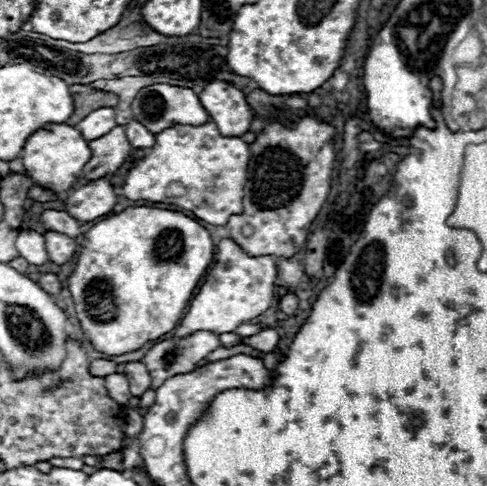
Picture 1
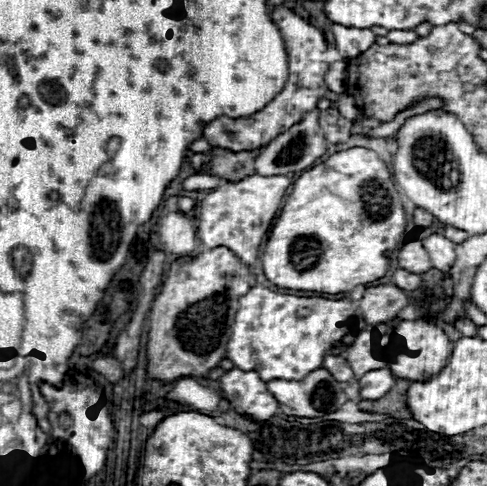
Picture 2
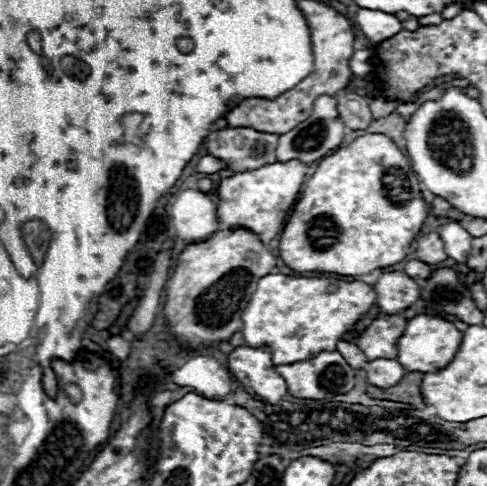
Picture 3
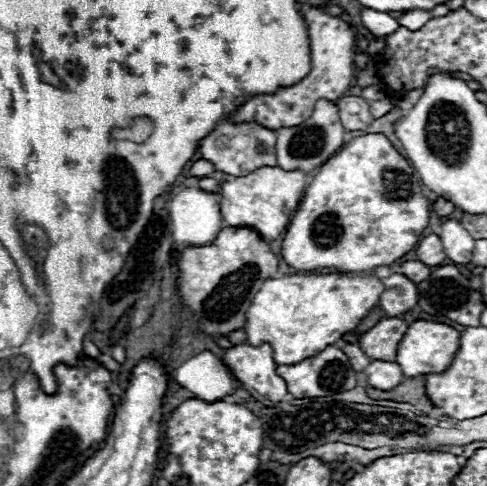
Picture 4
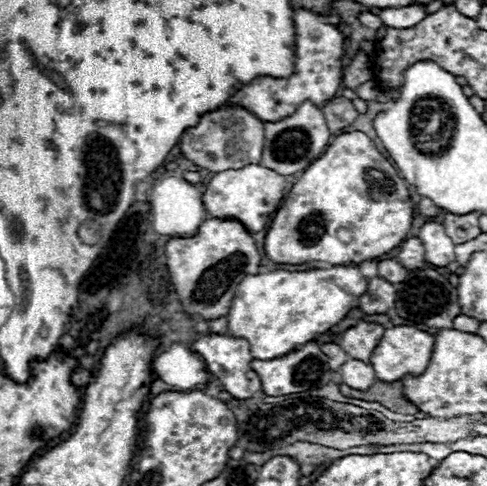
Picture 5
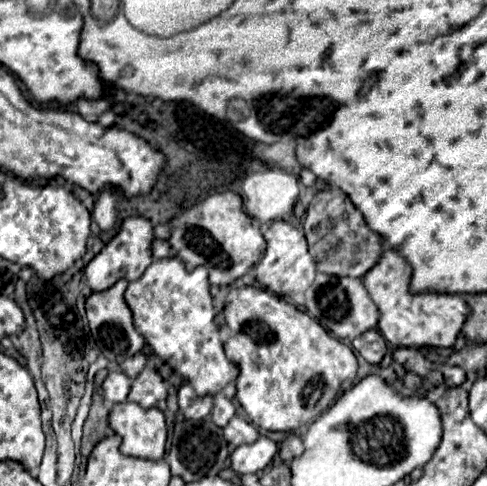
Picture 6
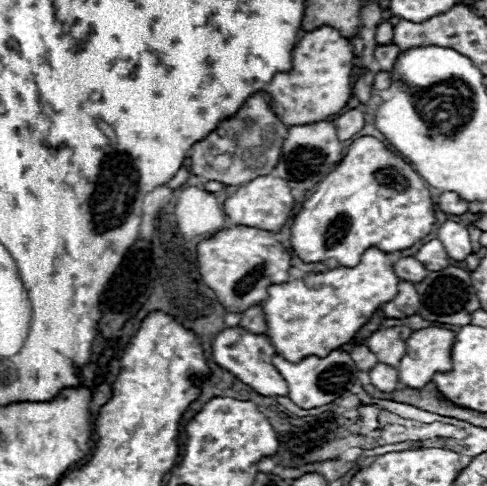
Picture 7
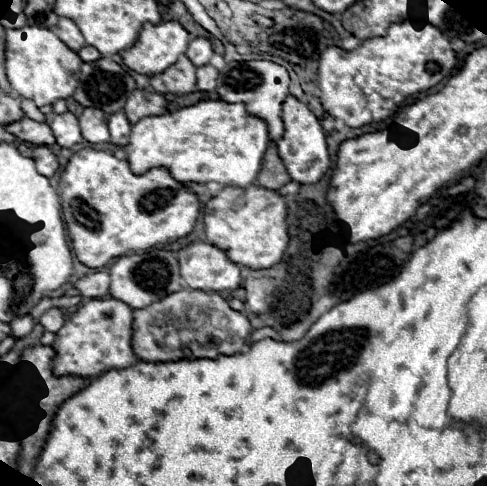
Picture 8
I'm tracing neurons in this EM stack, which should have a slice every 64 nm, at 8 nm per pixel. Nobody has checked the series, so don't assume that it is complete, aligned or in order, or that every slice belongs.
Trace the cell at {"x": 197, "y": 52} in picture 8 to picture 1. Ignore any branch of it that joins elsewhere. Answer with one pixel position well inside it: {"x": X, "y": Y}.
{"x": 96, "y": 124}

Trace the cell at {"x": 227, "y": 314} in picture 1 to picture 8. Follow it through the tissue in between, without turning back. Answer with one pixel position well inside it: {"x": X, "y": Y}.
{"x": 204, "y": 266}

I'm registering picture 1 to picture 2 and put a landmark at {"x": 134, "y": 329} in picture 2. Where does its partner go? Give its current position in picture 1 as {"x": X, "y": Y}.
{"x": 340, "y": 179}

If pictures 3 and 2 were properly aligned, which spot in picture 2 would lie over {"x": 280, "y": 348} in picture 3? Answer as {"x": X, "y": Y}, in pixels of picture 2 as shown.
{"x": 269, "y": 366}

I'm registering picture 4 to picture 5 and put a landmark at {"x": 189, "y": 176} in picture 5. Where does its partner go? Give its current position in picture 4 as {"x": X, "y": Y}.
{"x": 206, "y": 184}

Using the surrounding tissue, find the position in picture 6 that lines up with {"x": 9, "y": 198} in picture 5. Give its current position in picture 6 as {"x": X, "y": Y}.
{"x": 265, "y": 26}

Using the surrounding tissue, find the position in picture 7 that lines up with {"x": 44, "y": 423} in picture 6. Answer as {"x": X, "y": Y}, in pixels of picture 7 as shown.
{"x": 416, "y": 449}

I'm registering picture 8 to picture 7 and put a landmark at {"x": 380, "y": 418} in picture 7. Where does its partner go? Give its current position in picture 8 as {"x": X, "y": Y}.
{"x": 226, "y": 22}

